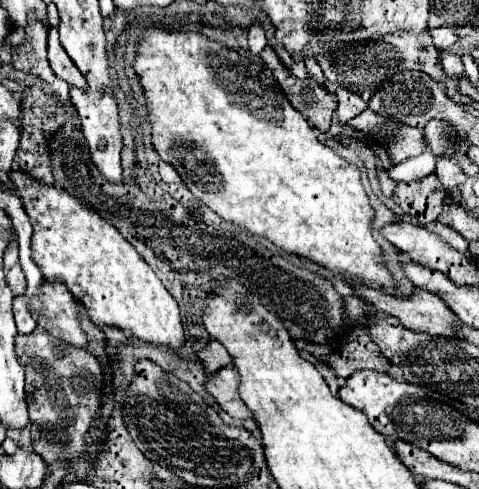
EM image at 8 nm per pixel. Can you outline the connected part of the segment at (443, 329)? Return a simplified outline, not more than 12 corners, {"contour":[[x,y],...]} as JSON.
{"contour":[[353,284],[357,296],[403,326],[431,336],[457,336],[459,318],[443,298],[411,298]]}

